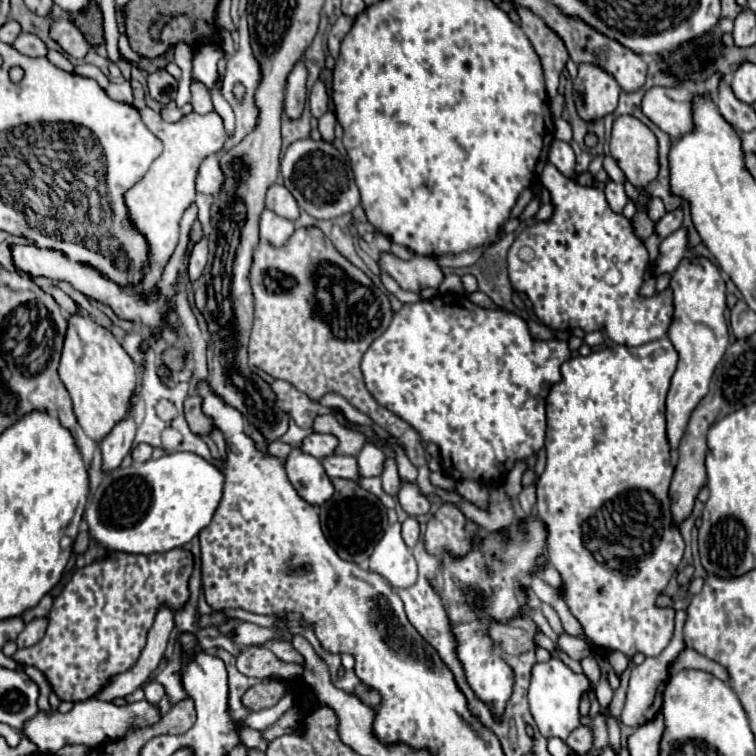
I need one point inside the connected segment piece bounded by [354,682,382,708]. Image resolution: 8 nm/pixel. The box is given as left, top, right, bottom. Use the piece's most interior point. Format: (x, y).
(369, 697)

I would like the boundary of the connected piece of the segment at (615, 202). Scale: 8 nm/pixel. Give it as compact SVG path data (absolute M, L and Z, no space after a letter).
M608 182L606 188L604 188L604 192L606 192L606 200L608 200L610 208L612 208L616 214L622 214L624 206L626 206L626 202L628 202L628 196L626 196L626 192L624 192L624 186L618 184L618 182Z

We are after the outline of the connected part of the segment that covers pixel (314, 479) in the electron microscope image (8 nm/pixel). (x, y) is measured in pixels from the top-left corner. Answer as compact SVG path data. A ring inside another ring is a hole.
M298 448L288 454L286 474L298 496L312 506L322 506L334 494L334 486L326 476L320 460L304 454Z

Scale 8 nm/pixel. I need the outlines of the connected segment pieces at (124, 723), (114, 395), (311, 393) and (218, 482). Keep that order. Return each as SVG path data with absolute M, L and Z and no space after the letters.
M90 698L90 700L84 700L84 702L76 702L74 708L66 714L54 712L54 714L48 716L44 712L38 712L38 716L34 720L26 722L24 734L40 748L40 752L54 754L66 744L82 744L82 746L94 748L94 746L104 744L104 742L122 740L134 730L158 724L160 718L162 718L162 714L160 714L158 704L152 704L148 700L116 706L112 702L102 702L98 698Z
M82 314L70 316L58 372L66 390L72 396L74 414L80 428L96 444L100 444L118 422L128 418L130 400L138 388L136 364L120 346L120 342L112 336L112 332L98 326L92 318Z
M296 228L296 232L288 238L288 242L284 244L284 246L272 246L270 242L266 242L266 240L260 240L258 242L258 246L256 246L256 250L254 250L254 260L252 260L252 268L250 268L250 288L252 288L252 296L254 296L254 328L252 328L252 336L250 336L250 366L254 366L254 368L260 368L260 370L264 370L266 374L270 374L274 380L284 380L284 382L290 382L294 388L298 388L300 392L304 392L308 398L312 398L312 400L320 400L320 396L324 396L326 392L338 392L338 394L342 394L354 408L358 408L360 412L364 412L366 416L370 416L380 428L384 428L388 434L392 434L394 438L398 438L404 446L406 446L406 450L408 450L408 458L410 458L410 462L414 464L414 466L422 466L422 464L426 464L426 458L424 458L424 448L422 448L422 444L420 444L420 434L408 424L408 422L404 422L402 418L398 418L394 412L390 412L390 410L386 410L384 406L380 406L378 402L376 402L376 398L368 392L368 388L364 386L364 378L362 378L362 370L360 370L360 360L362 360L362 356L364 356L364 352L370 348L370 344L378 338L378 336L382 336L384 332L386 332L386 328L388 328L388 324L390 324L390 320L392 320L392 308L390 308L390 302L388 302L388 296L380 290L380 288L376 288L374 284L372 284L372 280L364 274L364 272L360 272L356 266L352 266L342 254L338 254L336 252L336 248L332 246L332 242L328 242L328 238L324 236L324 232L322 230L318 230L318 228Z
M194 452L164 454L158 460L118 468L104 476L86 508L90 534L108 550L156 554L190 542L206 528L222 500L224 474Z

